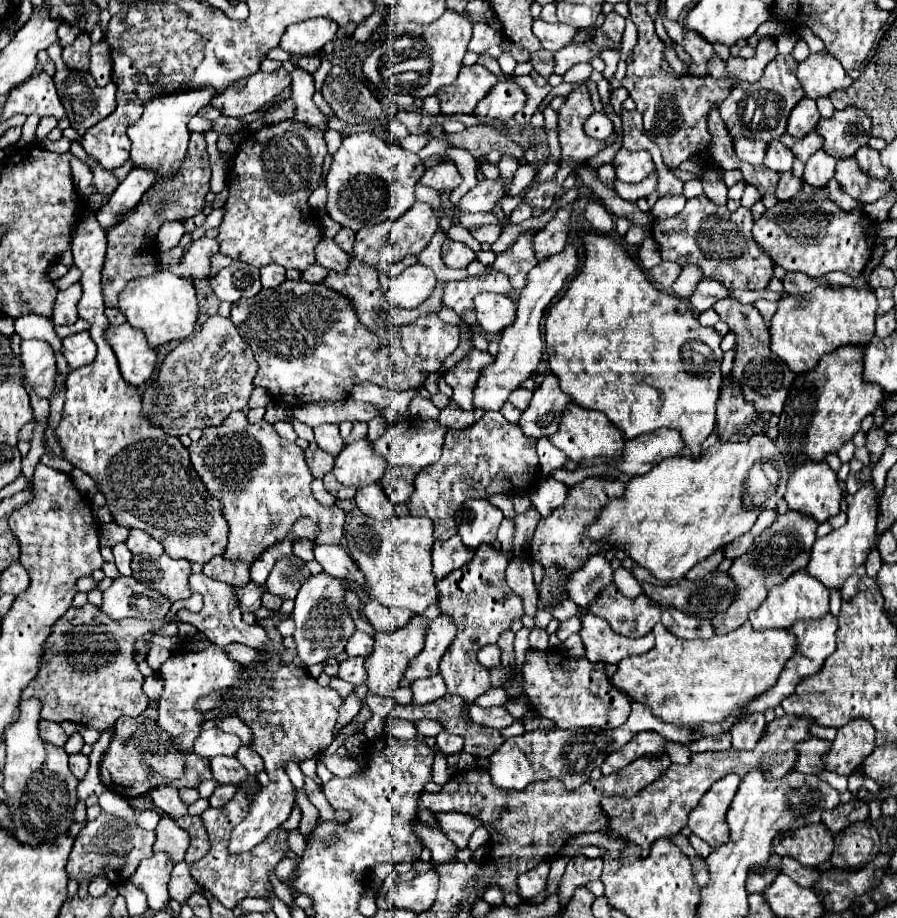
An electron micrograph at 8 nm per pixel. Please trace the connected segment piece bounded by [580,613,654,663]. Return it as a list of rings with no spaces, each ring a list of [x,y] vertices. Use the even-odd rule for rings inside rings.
[[[592,613],[582,615],[580,637],[586,647],[586,659],[592,663],[620,663],[624,657],[648,653],[654,647],[654,635],[630,639],[614,633],[604,619]]]

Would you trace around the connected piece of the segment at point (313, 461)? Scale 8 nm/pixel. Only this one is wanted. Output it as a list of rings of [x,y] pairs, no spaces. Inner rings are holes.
[[[308,445],[308,449],[306,449],[306,463],[308,463],[314,478],[322,479],[334,467],[335,457],[324,453],[318,445]]]

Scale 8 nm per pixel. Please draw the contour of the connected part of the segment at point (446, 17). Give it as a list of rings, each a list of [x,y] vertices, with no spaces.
[[[446,9],[446,13],[430,25],[412,23],[398,31],[400,33],[396,37],[408,37],[412,43],[406,51],[386,51],[386,57],[382,61],[382,73],[390,93],[404,93],[424,99],[428,95],[434,95],[440,87],[450,85],[458,77],[466,45],[472,37],[472,25],[464,19],[464,15]]]

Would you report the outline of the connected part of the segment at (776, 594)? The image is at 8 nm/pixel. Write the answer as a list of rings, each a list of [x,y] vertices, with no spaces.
[[[804,569],[798,571],[796,575],[790,575],[784,583],[776,585],[766,601],[760,605],[758,611],[752,611],[748,617],[750,625],[754,631],[764,631],[764,629],[790,629],[792,623],[796,621],[814,621],[820,619],[822,615],[828,613],[828,597],[830,591],[812,575],[808,575]]]

